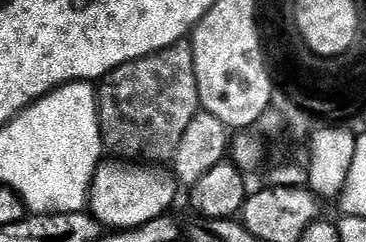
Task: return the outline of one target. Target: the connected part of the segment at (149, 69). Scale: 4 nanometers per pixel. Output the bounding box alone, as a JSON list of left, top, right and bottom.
[97,39,199,166]

